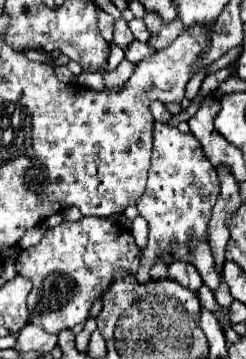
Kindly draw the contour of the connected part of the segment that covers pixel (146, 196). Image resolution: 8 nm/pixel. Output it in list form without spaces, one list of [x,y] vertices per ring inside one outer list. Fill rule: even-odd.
[[[155,123],[147,189],[137,203],[139,213],[149,223],[149,241],[141,249],[141,267],[135,273],[135,279],[139,283],[151,281],[149,269],[155,263],[171,265],[173,261],[185,261],[195,265],[203,283],[209,289],[215,291],[219,287],[220,276],[215,271],[207,235],[207,227],[217,197],[219,197],[219,177],[215,167],[199,149],[199,141],[191,133],[181,133],[175,127]]]

